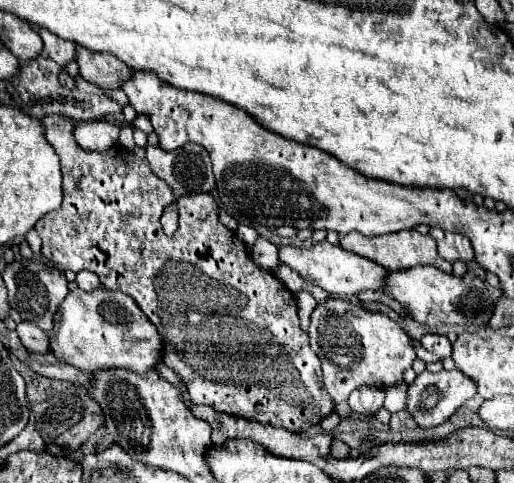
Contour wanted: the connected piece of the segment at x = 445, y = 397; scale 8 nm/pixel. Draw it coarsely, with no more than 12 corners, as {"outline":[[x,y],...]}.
{"outline":[[423,371],[407,411],[423,427],[447,421],[477,385],[453,371]]}

